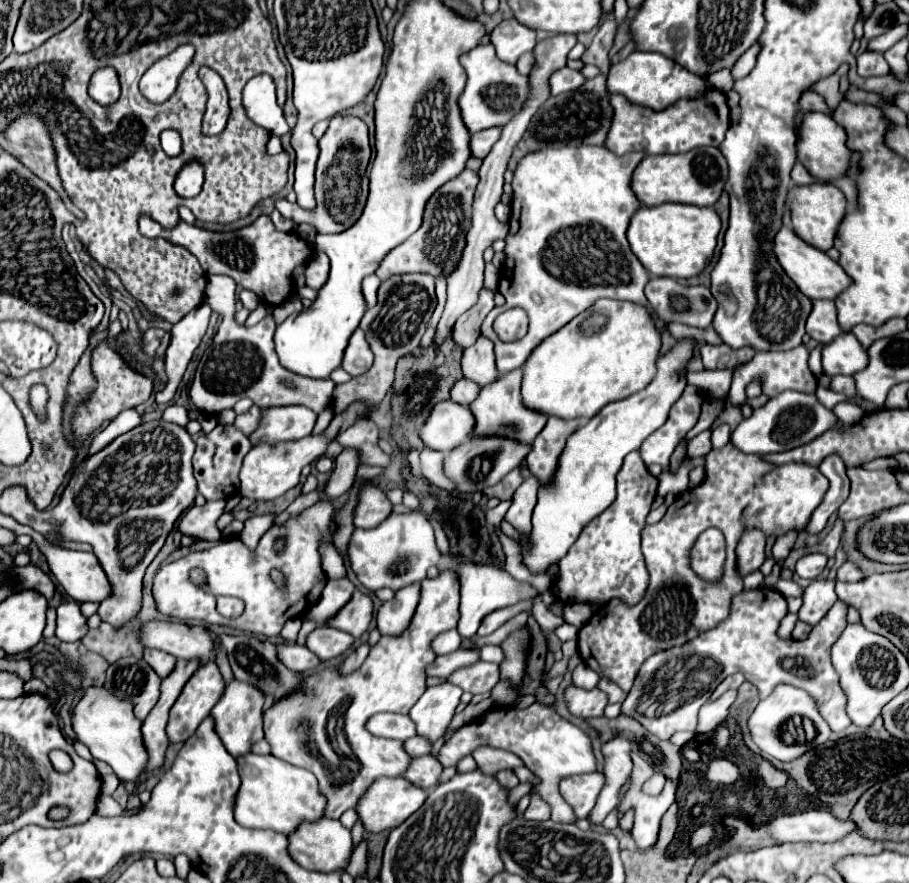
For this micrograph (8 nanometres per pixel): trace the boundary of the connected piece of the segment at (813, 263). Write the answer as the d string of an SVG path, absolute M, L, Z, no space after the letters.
M782 228L776 234L774 252L778 256L780 266L784 266L784 270L788 272L792 282L798 286L798 290L812 300L834 300L842 290L846 290L852 284L852 278L844 272L844 268L838 266L838 262L834 262L826 252L800 240L796 232L790 228Z

